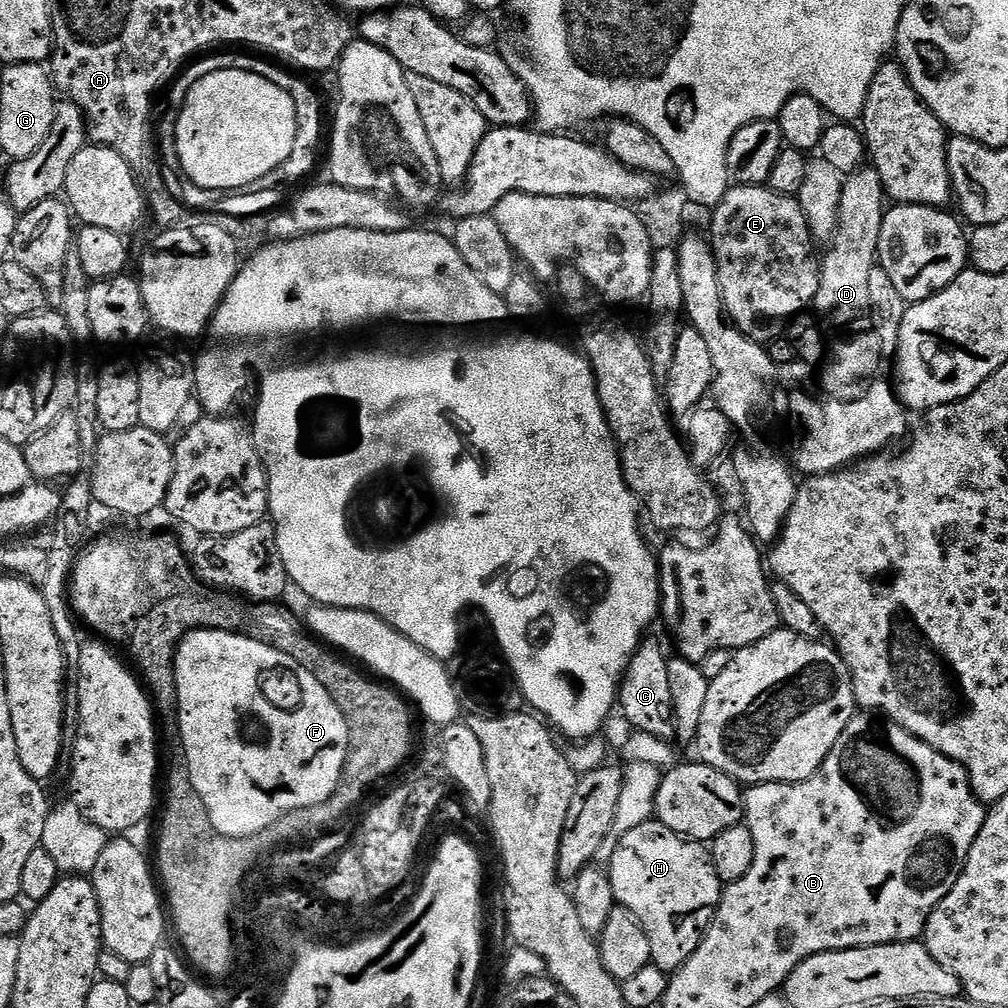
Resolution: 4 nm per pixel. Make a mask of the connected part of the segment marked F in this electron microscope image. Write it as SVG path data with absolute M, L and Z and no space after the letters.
M202 627L185 631L176 645L173 662L173 678L176 691L176 723L179 739L184 748L185 765L188 767L190 782L196 793L206 806L206 814L210 822L224 836L239 836L241 838L256 838L266 830L275 819L281 818L287 811L299 807L314 806L326 802L333 790L338 786L343 774L344 762L348 752L348 722L347 718L335 705L334 699L326 692L325 687L318 682L306 666L294 662L289 654L282 654L272 644L263 644L250 636L240 640L240 636L224 636L224 632L205 632Z

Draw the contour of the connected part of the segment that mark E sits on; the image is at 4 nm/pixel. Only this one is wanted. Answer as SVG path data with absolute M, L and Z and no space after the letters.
M736 184L729 187L728 192L720 203L715 205L714 211L711 213L710 231L712 230L712 236L710 235L710 243L712 246L712 253L716 259L716 265L718 266L718 290L720 291L722 302L724 303L724 314L731 320L732 325L740 332L745 332L747 336L755 337L756 332L764 332L767 328L772 328L775 324L783 325L785 322L792 319L793 316L803 313L804 308L813 303L818 294L818 286L820 285L820 262L821 257L816 256L817 245L814 243L814 237L810 226L806 222L806 214L802 210L799 199L796 196L787 196L786 194L778 194L767 186L761 186L759 184Z

